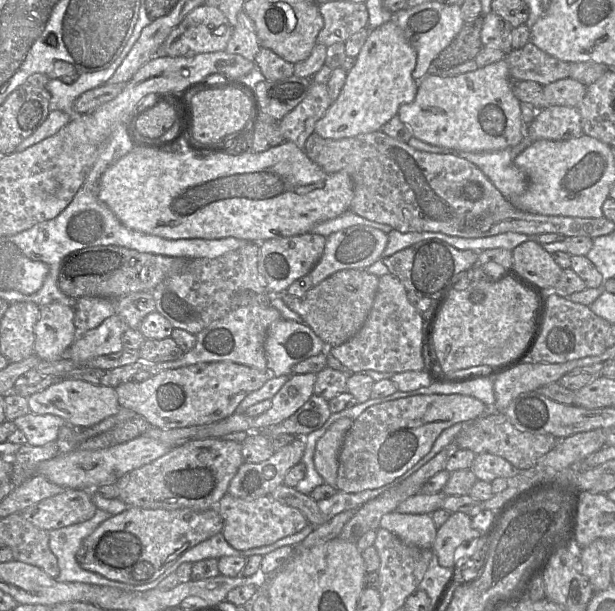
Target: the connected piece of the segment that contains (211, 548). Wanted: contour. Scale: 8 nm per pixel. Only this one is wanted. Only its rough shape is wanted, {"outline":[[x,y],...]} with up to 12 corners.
{"outline":[[219,532],[187,550],[170,568],[224,556],[241,557]]}

